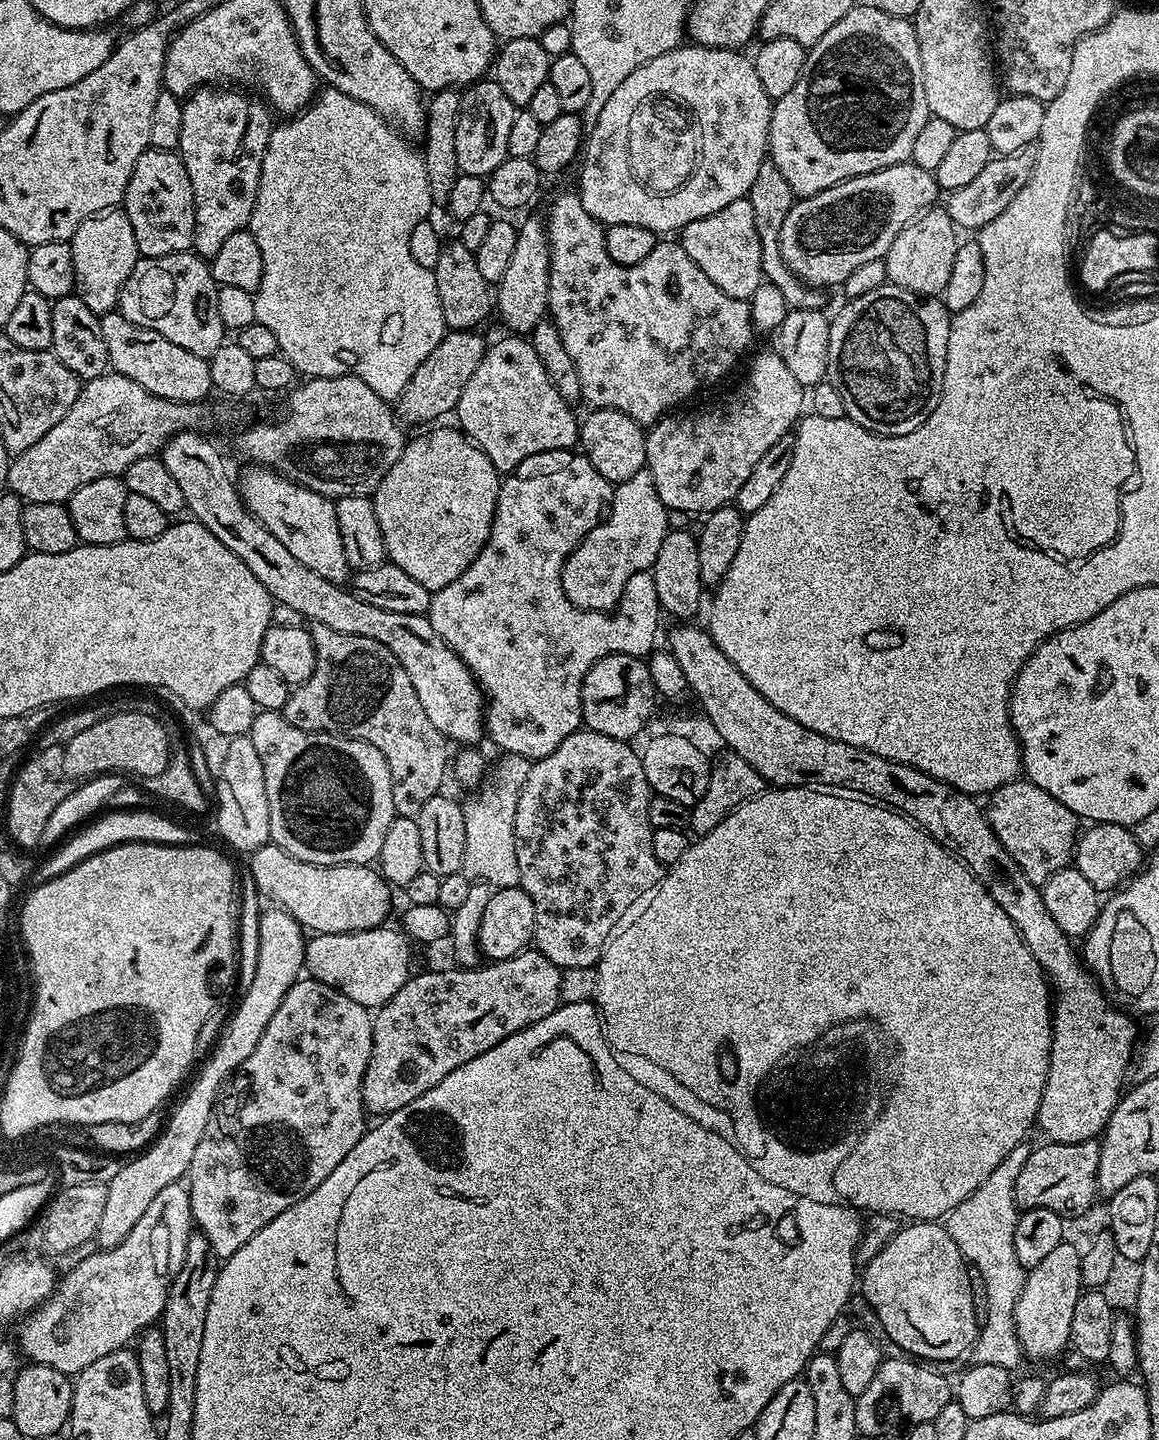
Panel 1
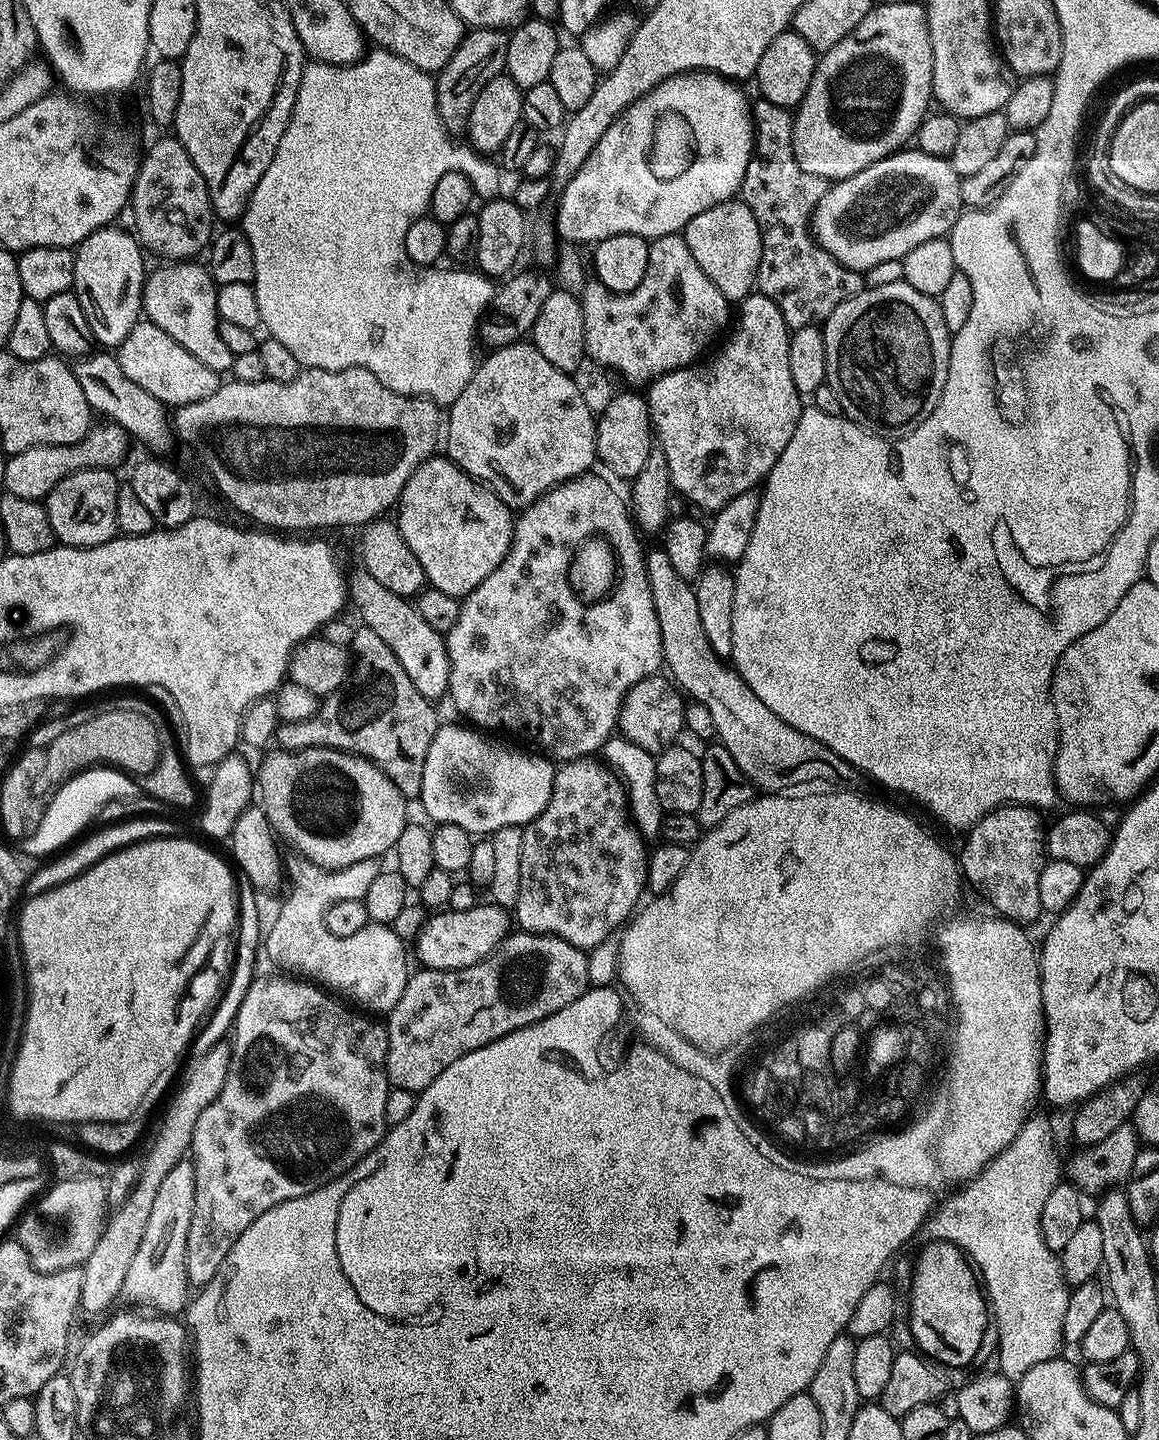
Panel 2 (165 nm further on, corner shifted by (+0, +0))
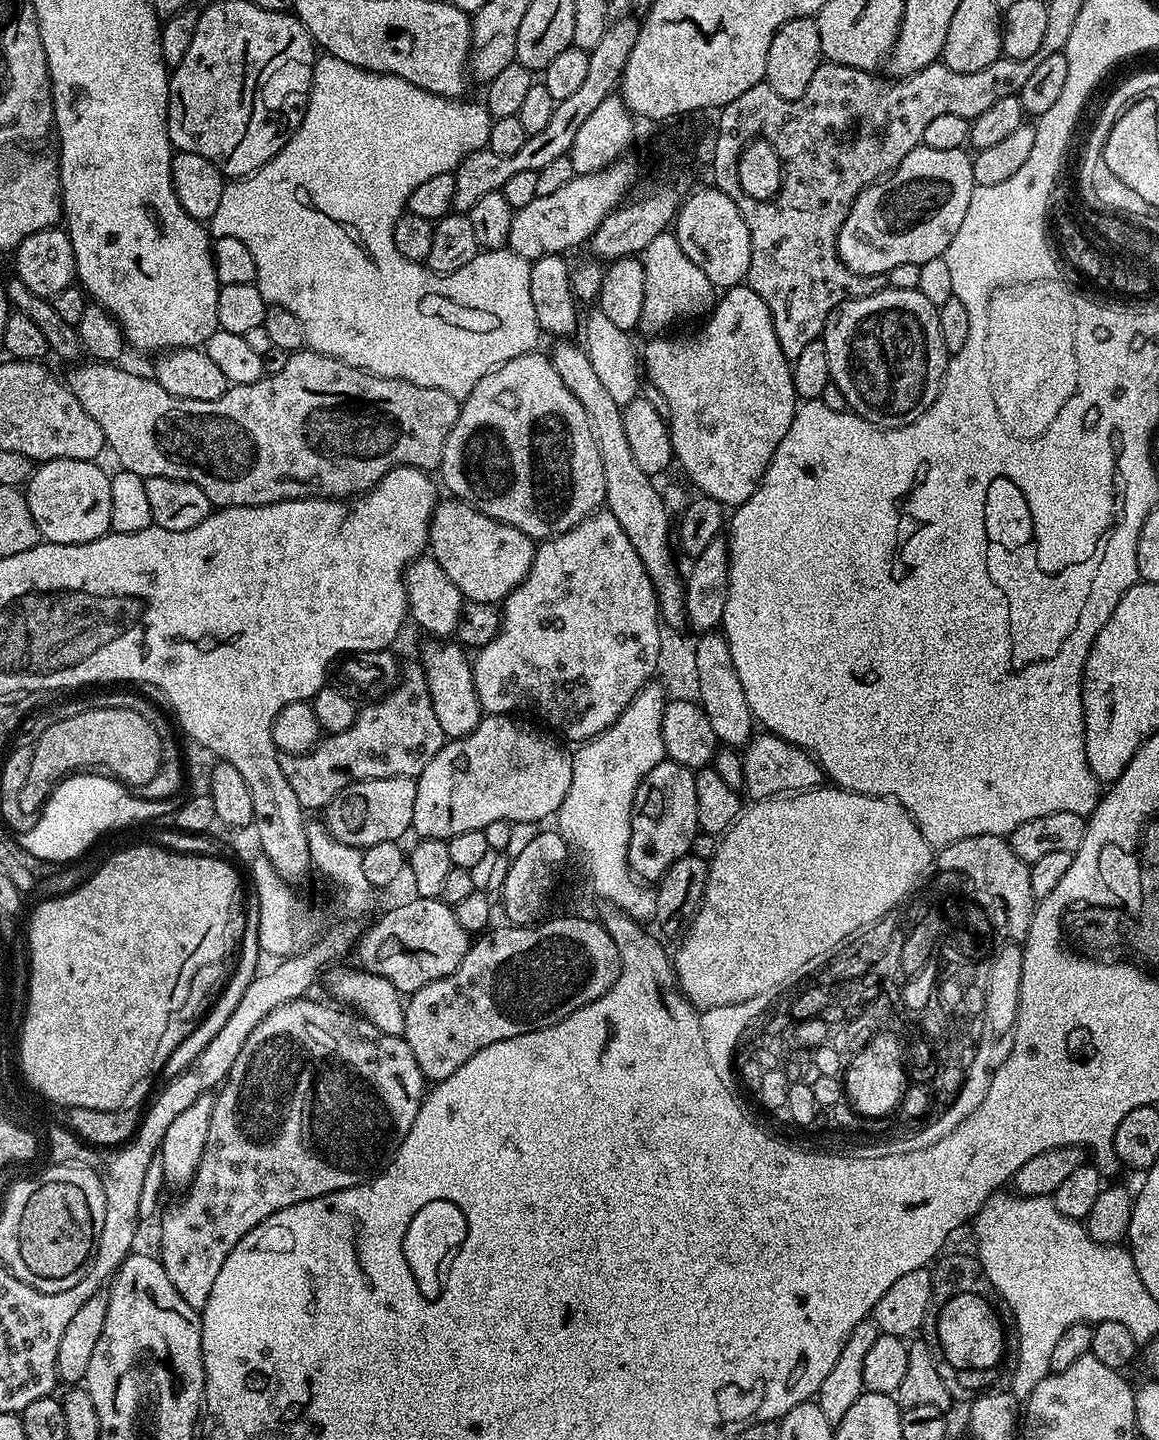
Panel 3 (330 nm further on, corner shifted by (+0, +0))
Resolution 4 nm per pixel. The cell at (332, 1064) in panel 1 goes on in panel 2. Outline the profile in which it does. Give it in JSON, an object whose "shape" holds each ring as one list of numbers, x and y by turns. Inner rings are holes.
{"shape":[[276,974,278,976,268,976,265,980,260,978,253,979,252,985,246,990,246,994,242,998,242,1006,236,1015,236,1023,230,1033,230,1059,228,1062,228,1073,226,1074,226,1082,222,1086,222,1090,218,1094,218,1098,214,1098,214,1102,210,1102,210,1106,206,1106,206,1110,202,1110,202,1118,198,1118,198,1122,194,1126,194,1138,190,1149,190,1159,196,1166,196,1193,194,1194,194,1214,190,1218,190,1234,186,1234,186,1274,188,1275,189,1285,193,1289,199,1290,206,1286,206,1282,210,1282,210,1278,214,1278,214,1274,218,1274,218,1266,222,1266,222,1258,226,1258,226,1254,230,1254,230,1246,234,1246,234,1242,238,1242,238,1238,242,1238,242,1234,246,1234,248,1227,258,1218,262,1218,262,1214,266,1214,266,1210,277,1208,282,1202,293,1200,294,1198,302,1198,302,1194,310,1194,314,1190,318,1190,322,1186,326,1186,332,1180,336,1180,340,1176,344,1176,356,1163,362,1158,366,1158,366,1154,370,1154,384,1140,384,1134,390,1127,390,1119,388,1120,388,1092,390,1093,390,1085,388,1083,388,1029,383,1023,375,1024,367,1015,359,1016,356,1012,351,1012,344,1004,335,1004,333,997,329,995,324,988,309,982,307,979,289,978,284,974]]}

